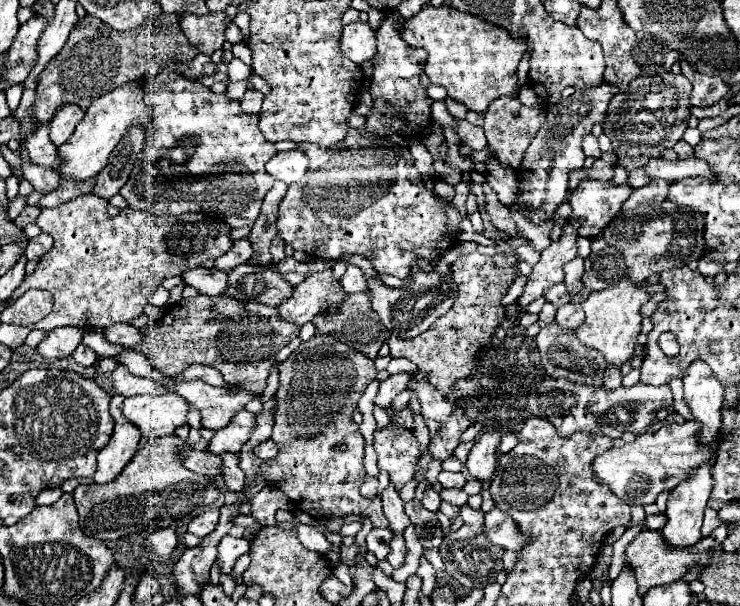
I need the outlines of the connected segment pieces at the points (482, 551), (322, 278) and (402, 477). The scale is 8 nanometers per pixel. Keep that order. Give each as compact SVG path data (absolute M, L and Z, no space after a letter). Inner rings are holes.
M465 505L465 507L461 507L461 517L463 517L461 529L449 533L443 539L443 545L441 545L439 553L445 559L447 573L455 581L459 581L463 587L467 587L467 589L487 587L489 583L497 581L497 575L503 571L503 561L501 561L503 549L497 547L497 545L493 545L487 539L485 525L483 525L483 519L485 519L485 513L483 511L475 511L469 505Z
M331 271L313 273L301 285L295 287L291 299L281 303L277 309L283 319L291 319L291 323L303 325L311 321L323 307L341 305L345 299L345 291L339 279L333 277Z
M387 425L383 431L375 433L373 447L379 455L379 469L389 473L395 489L401 489L413 479L413 465L419 459L419 443L411 431Z

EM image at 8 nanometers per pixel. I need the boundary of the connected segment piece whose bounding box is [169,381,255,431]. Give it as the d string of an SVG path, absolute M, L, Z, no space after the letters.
M181 381L171 384L169 389L177 387L179 389L179 395L185 397L191 405L195 405L199 411L201 411L201 417L203 417L203 427L205 429L223 429L229 425L229 421L233 419L235 413L239 413L241 409L245 409L245 405L255 399L255 393L251 391L245 391L245 389L227 389L227 387L211 387L207 385L205 381Z

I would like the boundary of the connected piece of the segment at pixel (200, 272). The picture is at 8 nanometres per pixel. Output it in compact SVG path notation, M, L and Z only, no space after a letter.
M195 267L183 273L185 285L197 289L203 295L225 295L227 293L227 273L215 269Z

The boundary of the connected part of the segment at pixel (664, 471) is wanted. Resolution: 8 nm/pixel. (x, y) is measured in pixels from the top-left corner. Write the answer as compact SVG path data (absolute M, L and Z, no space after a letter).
M687 421L683 425L667 425L659 429L657 433L645 433L635 439L635 443L625 443L623 447L611 447L603 455L595 457L593 477L597 483L607 485L615 495L619 495L629 505L641 503L655 503L657 495L667 489L675 489L683 479L691 475L693 469L699 465L713 461L713 455L717 453L722 442L722 434L719 432L716 440L711 445L703 445L699 441L701 423Z

